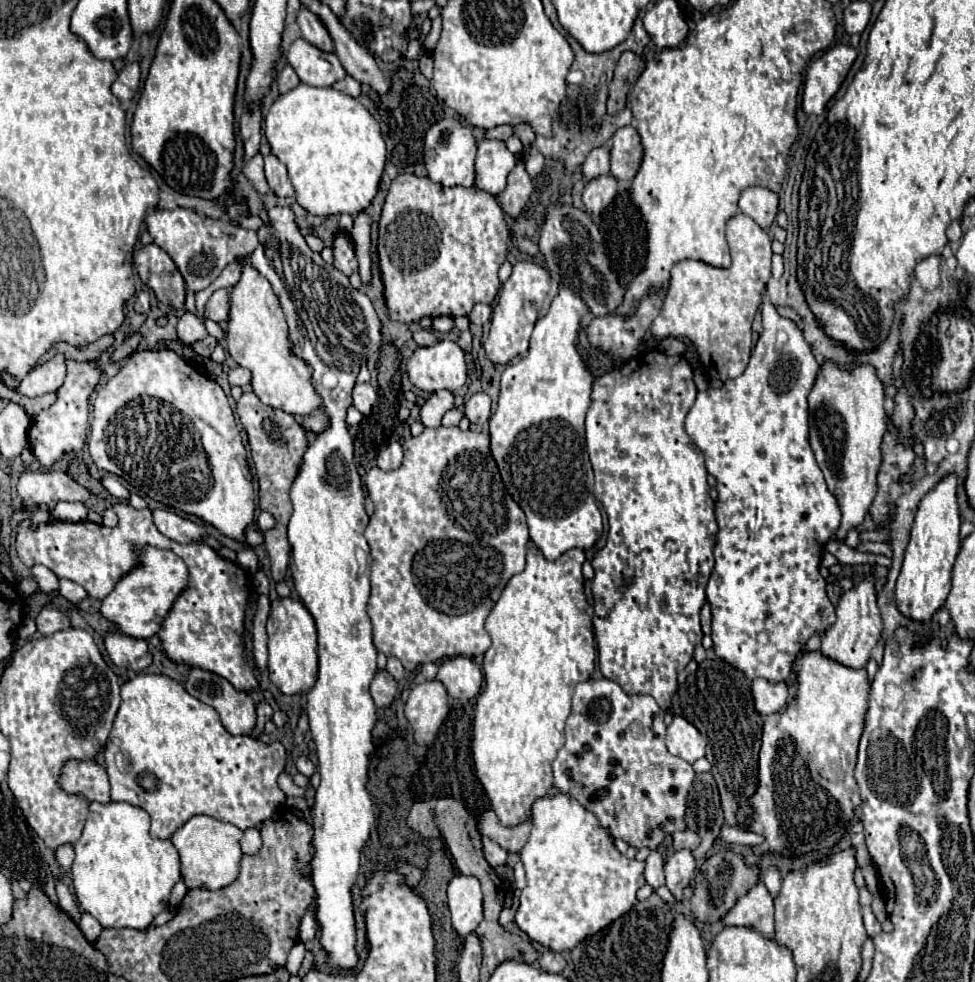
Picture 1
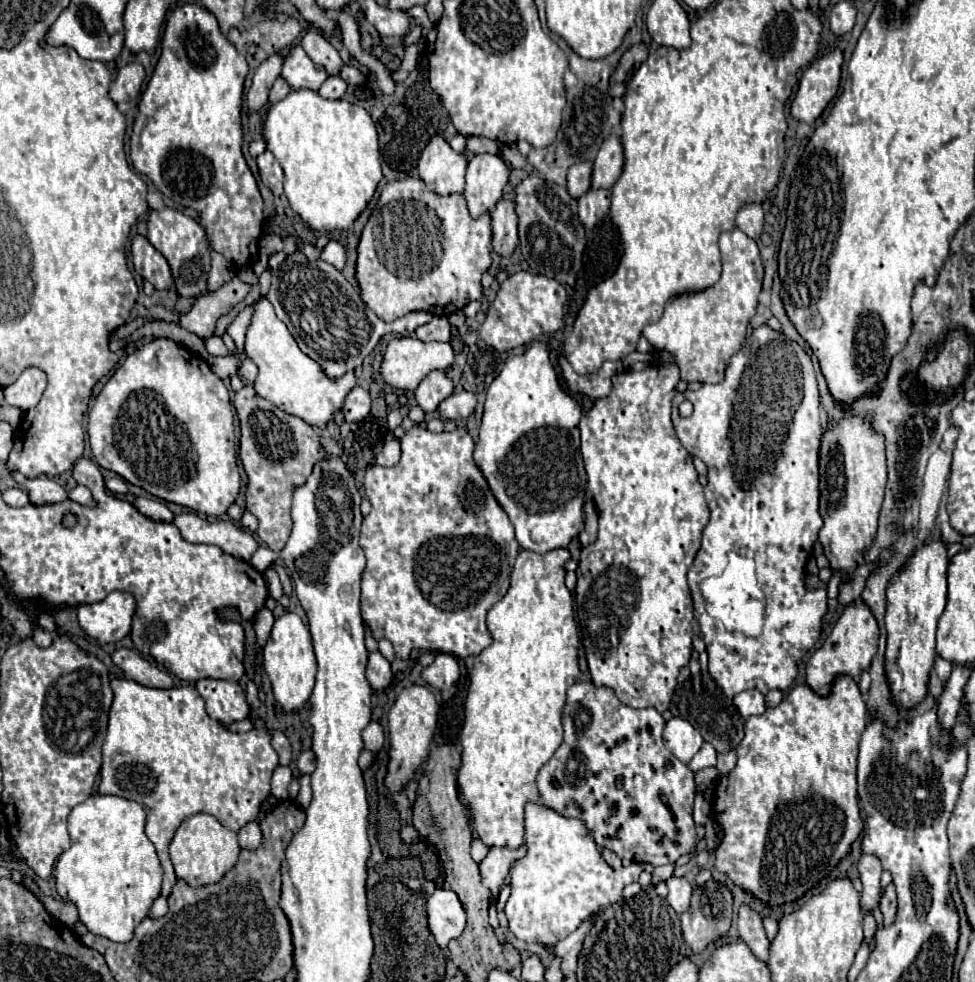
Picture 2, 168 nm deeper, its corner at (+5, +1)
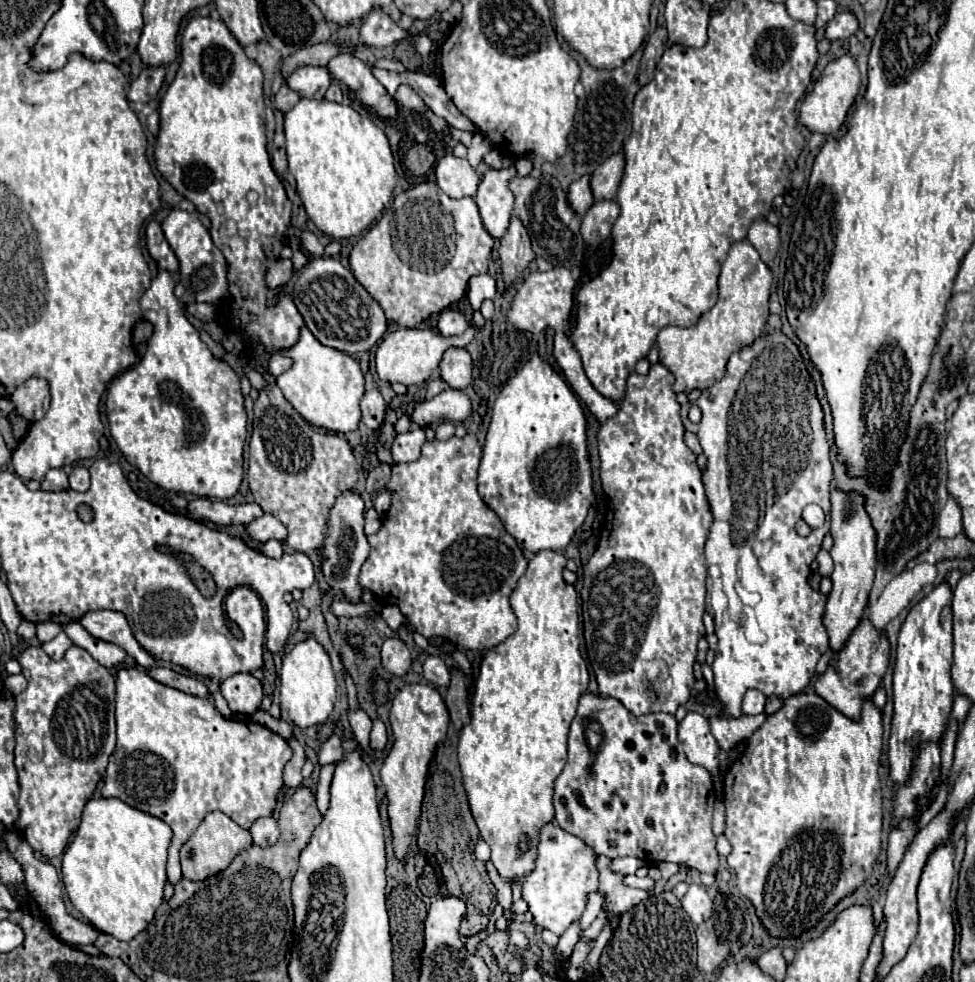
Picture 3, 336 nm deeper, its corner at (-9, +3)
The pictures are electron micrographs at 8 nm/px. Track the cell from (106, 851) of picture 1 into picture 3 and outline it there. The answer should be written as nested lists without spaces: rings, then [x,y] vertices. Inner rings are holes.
[[[118,797],[90,799],[84,807],[80,827],[62,859],[64,887],[66,887],[66,893],[72,901],[72,905],[98,931],[108,933],[120,941],[134,939],[138,933],[142,933],[150,925],[156,909],[164,901],[162,893],[164,893],[164,885],[168,881],[166,851],[170,845],[170,837],[172,837],[172,829],[162,819],[158,819],[150,813],[144,813],[136,807],[130,807]]]

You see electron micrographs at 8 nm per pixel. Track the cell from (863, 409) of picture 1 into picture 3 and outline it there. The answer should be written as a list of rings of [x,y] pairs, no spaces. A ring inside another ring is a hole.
[[[832,491],[832,539],[834,547],[830,551],[834,559],[834,571],[832,571],[832,591],[828,595],[826,613],[824,613],[824,625],[830,635],[830,647],[838,651],[852,629],[862,619],[864,607],[868,603],[868,593],[872,589],[874,571],[876,571],[876,529],[872,525],[870,515],[866,513],[866,497],[856,491]]]

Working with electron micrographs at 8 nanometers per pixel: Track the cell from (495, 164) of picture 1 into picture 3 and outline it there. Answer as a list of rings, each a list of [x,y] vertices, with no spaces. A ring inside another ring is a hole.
[[[514,167],[506,169],[488,169],[480,181],[478,193],[474,197],[482,223],[494,239],[500,239],[508,229],[508,221],[514,207],[514,195],[508,183],[516,177]]]

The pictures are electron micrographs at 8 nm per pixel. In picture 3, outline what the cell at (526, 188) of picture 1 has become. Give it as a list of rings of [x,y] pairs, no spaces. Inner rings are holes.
[[[512,215],[508,231],[500,239],[498,253],[502,259],[504,279],[508,283],[514,281],[518,277],[518,273],[522,273],[534,259],[534,251],[530,247],[530,237],[526,233],[526,227],[522,225],[522,221],[516,215]]]

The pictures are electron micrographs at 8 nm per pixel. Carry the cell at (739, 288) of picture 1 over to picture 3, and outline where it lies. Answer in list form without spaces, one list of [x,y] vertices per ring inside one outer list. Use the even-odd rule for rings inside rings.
[[[748,239],[736,241],[730,247],[728,259],[724,261],[720,281],[718,281],[718,301],[706,311],[698,323],[690,327],[668,325],[658,333],[660,347],[660,363],[664,363],[676,377],[674,391],[686,389],[706,389],[724,377],[726,363],[732,353],[738,349],[752,345],[764,331],[768,319],[768,299],[774,275],[770,267],[760,259],[760,253]]]

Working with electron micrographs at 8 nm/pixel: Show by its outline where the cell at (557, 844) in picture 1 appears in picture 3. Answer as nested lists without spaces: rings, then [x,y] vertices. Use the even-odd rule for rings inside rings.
[[[554,821],[546,823],[540,831],[540,845],[536,867],[522,883],[522,899],[534,917],[534,925],[562,935],[574,921],[582,917],[588,905],[588,895],[598,891],[596,853],[580,837],[566,833]]]

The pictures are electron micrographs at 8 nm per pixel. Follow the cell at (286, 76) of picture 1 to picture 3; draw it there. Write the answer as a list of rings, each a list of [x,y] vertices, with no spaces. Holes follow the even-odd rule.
[[[284,83],[284,85],[280,87],[280,91],[276,93],[274,105],[276,105],[276,109],[278,109],[278,111],[286,113],[286,111],[290,111],[298,101],[300,101],[300,95],[298,95],[296,91],[292,91],[292,89]]]

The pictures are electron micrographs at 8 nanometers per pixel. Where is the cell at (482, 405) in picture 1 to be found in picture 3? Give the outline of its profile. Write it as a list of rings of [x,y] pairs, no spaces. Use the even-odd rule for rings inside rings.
[[[446,389],[432,401],[422,401],[416,405],[412,413],[412,421],[418,423],[420,427],[428,427],[432,423],[442,423],[442,421],[452,421],[460,423],[468,419],[472,413],[472,403],[464,391],[456,389]]]

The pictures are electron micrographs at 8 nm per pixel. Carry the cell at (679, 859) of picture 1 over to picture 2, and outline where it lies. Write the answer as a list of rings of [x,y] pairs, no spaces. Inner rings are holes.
[[[670,877],[666,881],[668,885],[668,903],[672,905],[672,909],[676,913],[684,913],[690,907],[690,895],[692,895],[692,885],[686,879],[678,879],[678,877]]]

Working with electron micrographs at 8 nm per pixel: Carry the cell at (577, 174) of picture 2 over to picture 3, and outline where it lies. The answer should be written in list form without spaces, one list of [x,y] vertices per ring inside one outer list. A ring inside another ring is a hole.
[[[582,175],[580,179],[576,179],[570,189],[570,205],[574,205],[574,209],[578,209],[578,213],[586,213],[590,209],[590,205],[594,203],[594,195],[592,195],[592,187],[590,187],[590,175]]]

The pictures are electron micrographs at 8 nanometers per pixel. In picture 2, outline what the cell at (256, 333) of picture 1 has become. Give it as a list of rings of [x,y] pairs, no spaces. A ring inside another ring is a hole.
[[[258,299],[254,303],[254,317],[246,333],[246,355],[258,365],[260,373],[254,381],[254,389],[260,397],[268,399],[282,411],[304,419],[308,425],[326,429],[332,423],[336,411],[342,409],[348,391],[356,385],[354,373],[344,373],[340,379],[328,379],[324,369],[304,355],[290,335],[288,327],[276,317],[274,307],[268,299]]]

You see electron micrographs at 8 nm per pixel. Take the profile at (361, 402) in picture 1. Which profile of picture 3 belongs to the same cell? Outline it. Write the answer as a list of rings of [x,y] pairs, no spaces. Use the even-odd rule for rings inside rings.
[[[378,389],[366,391],[362,401],[360,401],[360,409],[362,409],[362,423],[370,429],[378,429],[384,421],[384,413],[386,413],[386,403],[380,395]]]

